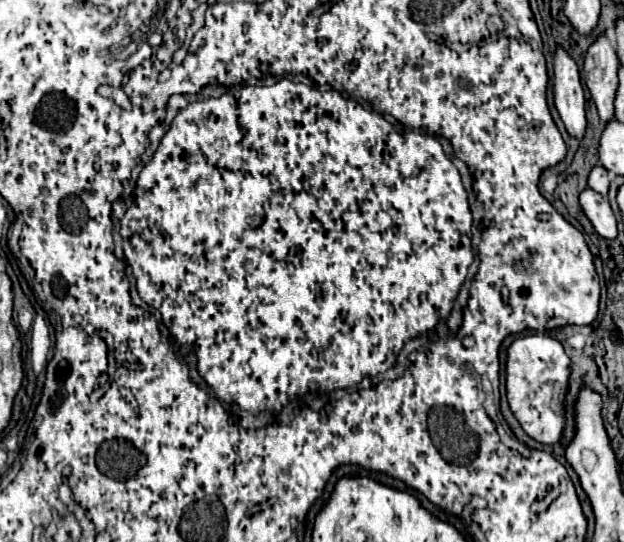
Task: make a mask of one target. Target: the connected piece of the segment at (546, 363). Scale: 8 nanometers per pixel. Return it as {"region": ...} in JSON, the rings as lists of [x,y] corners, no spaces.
{"region":[[[536,333],[518,337],[510,345],[506,365],[506,395],[514,417],[534,441],[544,445],[554,445],[560,441],[566,427],[564,397],[569,379],[570,357],[556,339]]]}

